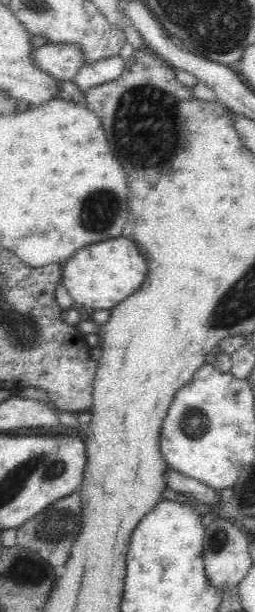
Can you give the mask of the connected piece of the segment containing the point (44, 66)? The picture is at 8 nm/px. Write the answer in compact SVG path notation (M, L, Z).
M46 44L32 49L29 56L40 71L60 81L71 80L83 65L78 46Z

